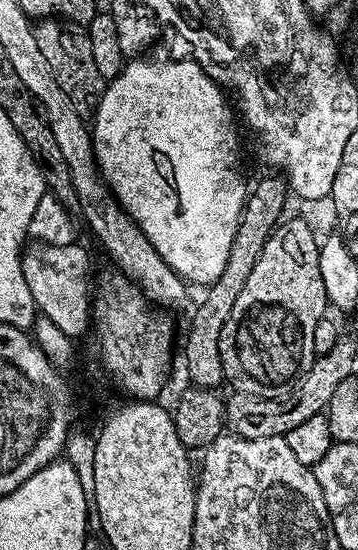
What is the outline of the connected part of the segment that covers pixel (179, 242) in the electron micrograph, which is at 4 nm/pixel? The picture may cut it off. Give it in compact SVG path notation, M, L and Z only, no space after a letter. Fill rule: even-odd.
M137 56L126 61L120 72L101 91L99 101L96 103L97 111L93 114L93 122L91 118L93 155L97 157L97 168L102 182L109 187L109 193L129 215L130 220L141 229L141 233L155 248L155 252L180 278L184 278L186 283L198 282L201 288L205 288L210 282L219 280L219 272L223 272L223 264L227 264L227 252L231 252L231 240L235 240L235 228L239 224L241 210L245 206L247 181L245 182L244 176L241 175L241 158L237 155L238 123L235 121L235 110L226 91L215 79L207 76L205 69L196 60L172 62L169 58L145 57Z

